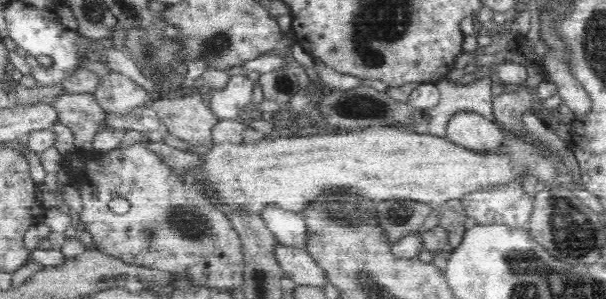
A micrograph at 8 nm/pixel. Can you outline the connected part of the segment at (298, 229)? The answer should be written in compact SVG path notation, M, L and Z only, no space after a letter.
M270 206L260 218L264 219L268 230L274 233L278 243L290 248L306 249L308 227L301 213Z

